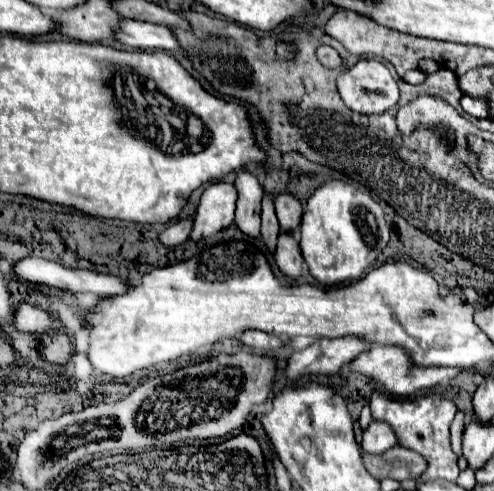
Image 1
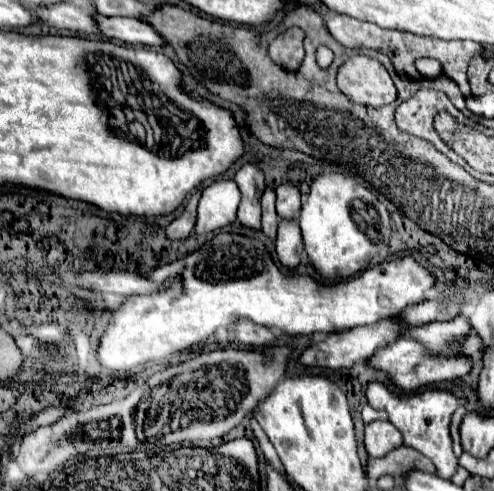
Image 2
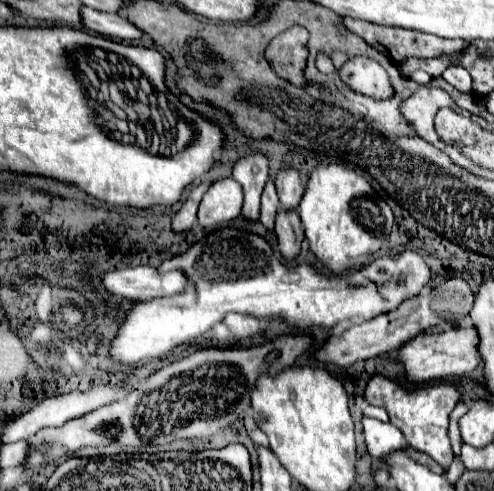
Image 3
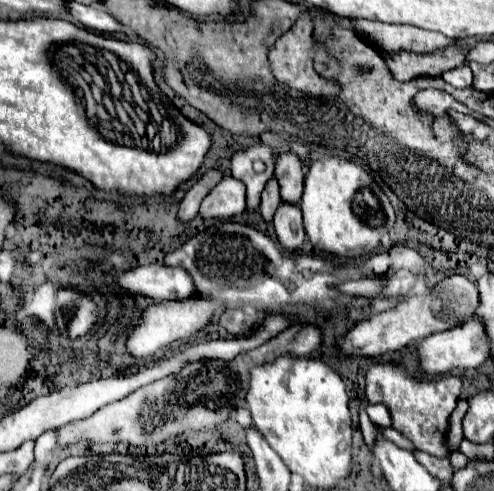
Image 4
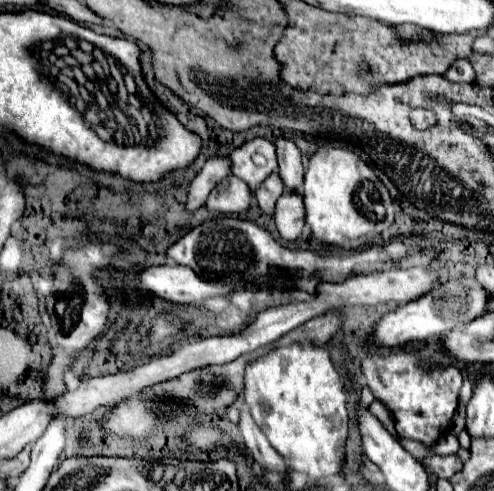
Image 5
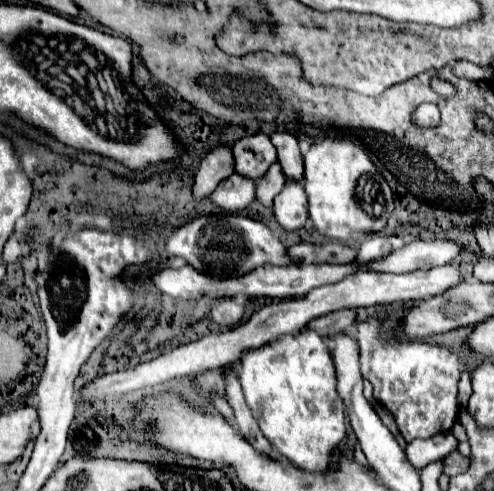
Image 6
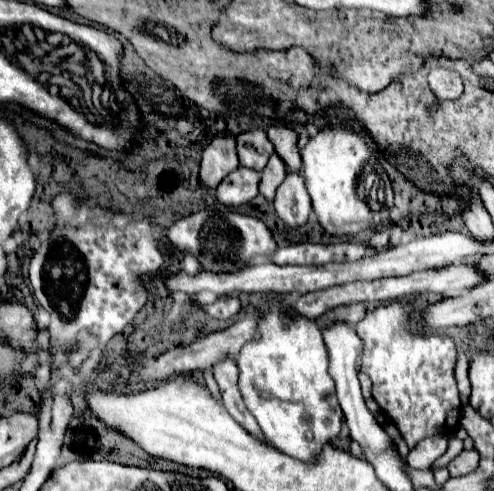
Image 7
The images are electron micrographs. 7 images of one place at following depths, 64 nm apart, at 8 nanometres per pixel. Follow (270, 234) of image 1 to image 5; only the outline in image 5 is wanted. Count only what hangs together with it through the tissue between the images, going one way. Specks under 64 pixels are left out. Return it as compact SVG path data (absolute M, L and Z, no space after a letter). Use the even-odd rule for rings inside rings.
M274 172L268 180L264 180L260 184L260 188L256 190L256 200L258 200L258 206L264 214L272 216L274 208L276 208L276 200L284 194L284 184L280 180L280 176Z

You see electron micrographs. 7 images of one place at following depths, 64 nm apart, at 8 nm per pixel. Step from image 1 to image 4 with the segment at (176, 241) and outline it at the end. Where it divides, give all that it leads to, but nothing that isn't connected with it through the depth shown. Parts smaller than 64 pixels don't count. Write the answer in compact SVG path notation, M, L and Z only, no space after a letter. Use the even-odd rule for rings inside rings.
M210 170L210 172L206 172L206 174L186 192L186 196L184 196L184 200L180 202L180 208L178 208L178 220L180 220L182 224L186 224L186 222L190 222L190 220L196 218L202 198L204 198L220 180L222 180L222 174L216 172L216 170Z

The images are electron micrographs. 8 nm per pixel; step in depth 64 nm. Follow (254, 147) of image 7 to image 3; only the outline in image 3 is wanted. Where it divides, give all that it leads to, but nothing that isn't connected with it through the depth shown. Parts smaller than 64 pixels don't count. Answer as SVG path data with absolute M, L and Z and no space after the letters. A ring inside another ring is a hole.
M262 154L238 160L234 166L232 178L240 182L240 186L244 188L242 216L246 220L258 220L260 218L260 196L268 180L268 160Z

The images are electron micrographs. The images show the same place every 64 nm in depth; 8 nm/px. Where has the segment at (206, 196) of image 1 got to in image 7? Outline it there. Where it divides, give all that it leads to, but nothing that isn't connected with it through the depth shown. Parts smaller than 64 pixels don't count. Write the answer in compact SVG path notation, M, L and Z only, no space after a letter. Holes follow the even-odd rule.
M238 168L230 176L222 180L222 184L216 188L216 200L224 206L242 206L248 204L258 194L258 182L260 172Z

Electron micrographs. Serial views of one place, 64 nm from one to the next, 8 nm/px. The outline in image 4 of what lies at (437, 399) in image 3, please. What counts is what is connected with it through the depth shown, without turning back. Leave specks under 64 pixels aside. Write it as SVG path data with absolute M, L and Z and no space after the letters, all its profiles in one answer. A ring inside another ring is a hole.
M370 364L366 372L366 398L370 404L384 404L392 416L392 426L412 440L416 450L428 452L436 458L448 458L446 430L448 418L460 398L462 382L456 376L440 376L434 380L410 378L400 366Z

